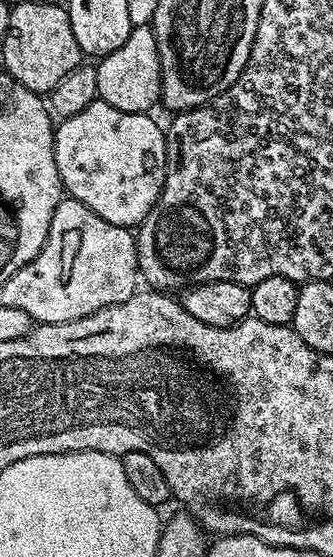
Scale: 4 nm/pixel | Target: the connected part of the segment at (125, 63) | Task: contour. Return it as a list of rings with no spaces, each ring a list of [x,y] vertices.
[[[135,24],[127,41],[112,55],[101,58],[96,65],[98,100],[125,113],[149,114],[162,95],[162,64],[156,47],[156,35],[149,24]]]

